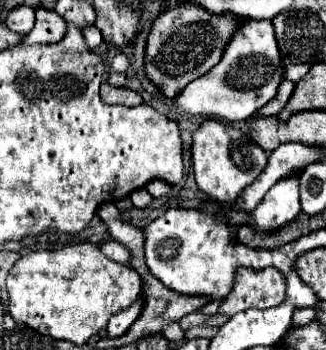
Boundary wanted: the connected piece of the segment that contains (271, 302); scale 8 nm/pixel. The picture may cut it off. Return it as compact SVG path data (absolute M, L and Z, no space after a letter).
M239 267L237 283L231 289L231 295L223 299L221 313L235 315L245 309L269 309L277 307L285 299L285 279L273 267L263 271L251 271Z

